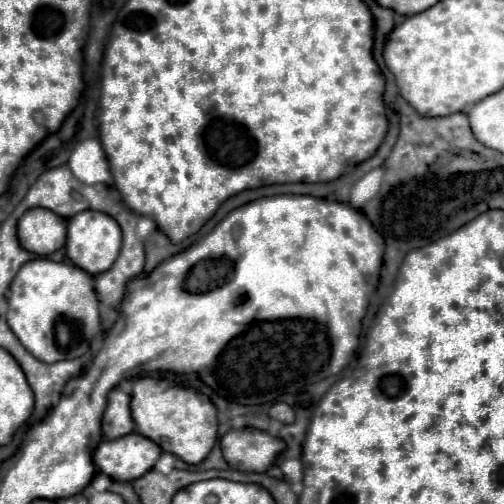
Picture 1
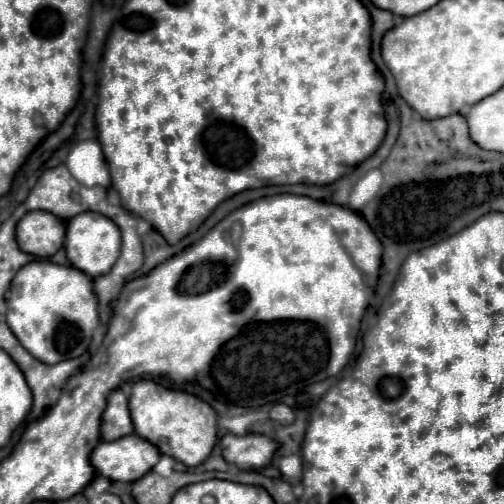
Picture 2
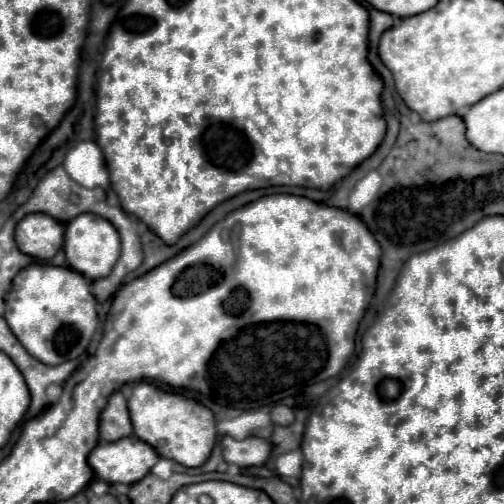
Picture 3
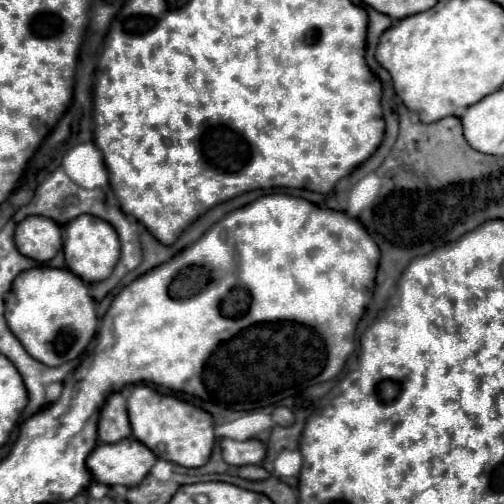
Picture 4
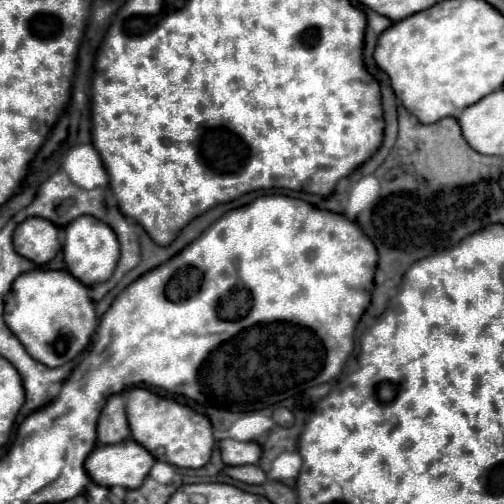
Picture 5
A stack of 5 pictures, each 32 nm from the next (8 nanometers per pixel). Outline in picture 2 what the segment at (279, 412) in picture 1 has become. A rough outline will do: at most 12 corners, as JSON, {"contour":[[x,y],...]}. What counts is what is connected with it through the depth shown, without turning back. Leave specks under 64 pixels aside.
{"contour":[[276,404],[270,418],[280,424],[292,424],[294,412],[286,404]]}

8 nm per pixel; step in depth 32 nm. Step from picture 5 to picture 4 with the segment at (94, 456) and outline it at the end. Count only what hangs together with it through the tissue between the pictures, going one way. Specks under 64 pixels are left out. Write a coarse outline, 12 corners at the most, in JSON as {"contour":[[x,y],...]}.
{"contour":[[136,438],[98,444],[86,460],[96,482],[138,486],[156,456]]}

